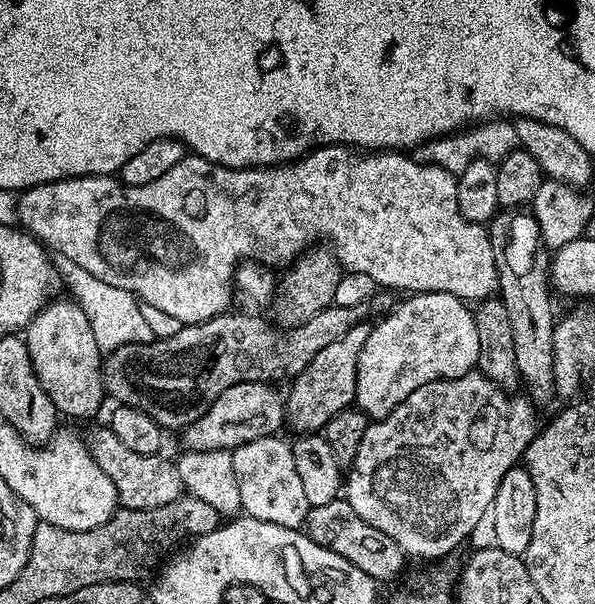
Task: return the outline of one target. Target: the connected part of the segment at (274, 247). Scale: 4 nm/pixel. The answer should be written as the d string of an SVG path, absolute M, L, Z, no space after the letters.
M319 146L295 162L286 162L280 166L258 166L243 170L233 170L229 166L218 166L205 158L186 156L170 168L159 180L142 186L126 186L113 176L96 174L82 178L61 178L58 182L44 182L20 191L17 200L17 222L26 234L32 234L42 246L52 252L61 252L70 260L75 260L81 268L91 272L98 280L115 288L127 289L138 299L155 304L162 312L175 316L183 324L206 322L224 314L230 309L235 295L235 275L239 264L252 260L257 264L281 266L285 268L301 257L314 244L327 240L342 267L348 272L363 272L377 282L378 287L394 292L409 290L413 294L450 294L469 304L476 304L498 293L495 252L491 248L489 231L480 222L468 222L461 214L457 199L457 178L443 168L419 164L405 152L369 152L358 156L348 146Z

